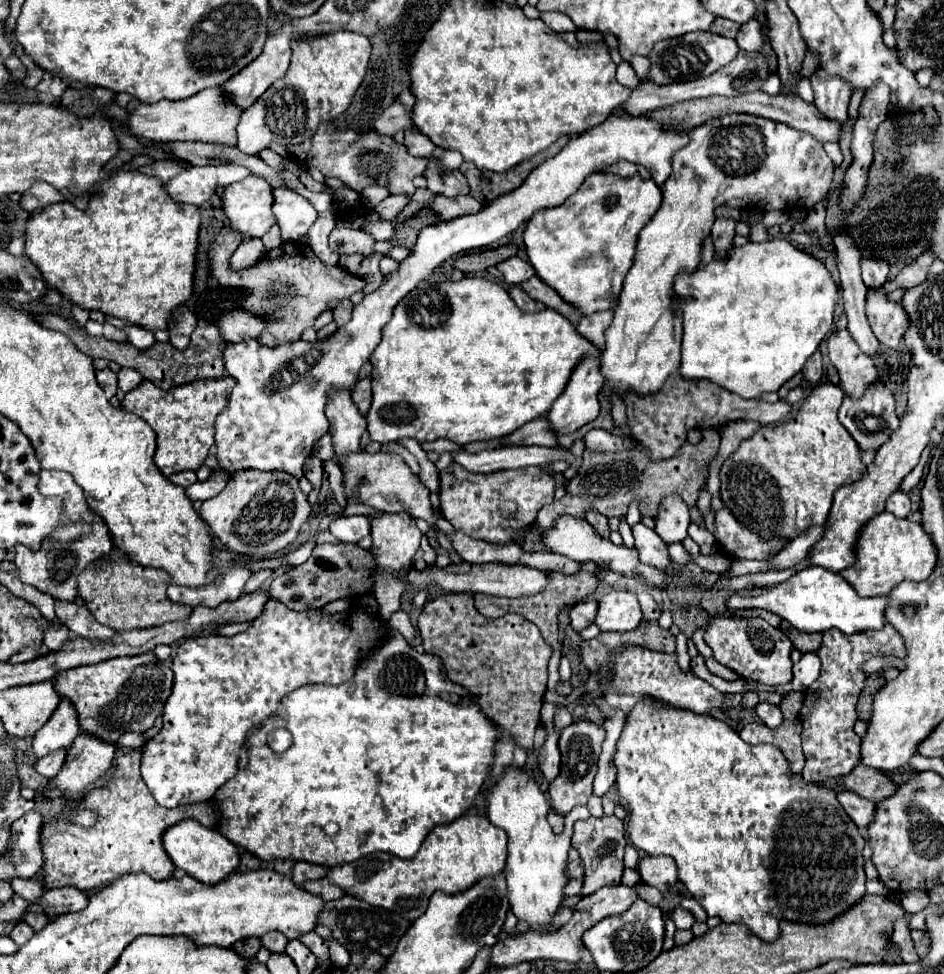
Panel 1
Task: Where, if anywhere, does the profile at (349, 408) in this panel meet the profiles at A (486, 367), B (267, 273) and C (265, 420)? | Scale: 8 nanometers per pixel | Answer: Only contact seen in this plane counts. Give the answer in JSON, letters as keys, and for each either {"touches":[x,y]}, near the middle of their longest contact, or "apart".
{"A":{"touches":[366,422]},"B":"apart","C":{"touches":[328,401]}}

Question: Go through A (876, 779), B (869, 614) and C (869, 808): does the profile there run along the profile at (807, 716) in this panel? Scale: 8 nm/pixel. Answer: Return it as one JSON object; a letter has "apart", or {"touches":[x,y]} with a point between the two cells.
{"A":{"touches":[838,776]},"B":{"touches":[854,633]},"C":"apart"}

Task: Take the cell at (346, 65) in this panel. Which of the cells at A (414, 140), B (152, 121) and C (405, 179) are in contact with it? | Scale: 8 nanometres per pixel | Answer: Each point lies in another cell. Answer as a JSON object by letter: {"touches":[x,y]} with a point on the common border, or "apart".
{"A":"apart","B":{"touches":[236,128]},"C":{"touches":[313,134]}}

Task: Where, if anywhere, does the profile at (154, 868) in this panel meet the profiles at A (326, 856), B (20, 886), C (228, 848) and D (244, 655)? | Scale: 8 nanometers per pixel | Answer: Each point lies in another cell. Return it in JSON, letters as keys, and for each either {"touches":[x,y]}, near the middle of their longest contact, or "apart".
{"A":{"touches":[218,812]},"B":{"touches":[41,882]},"C":{"touches":[173,825]},"D":{"touches":[153,795]}}

